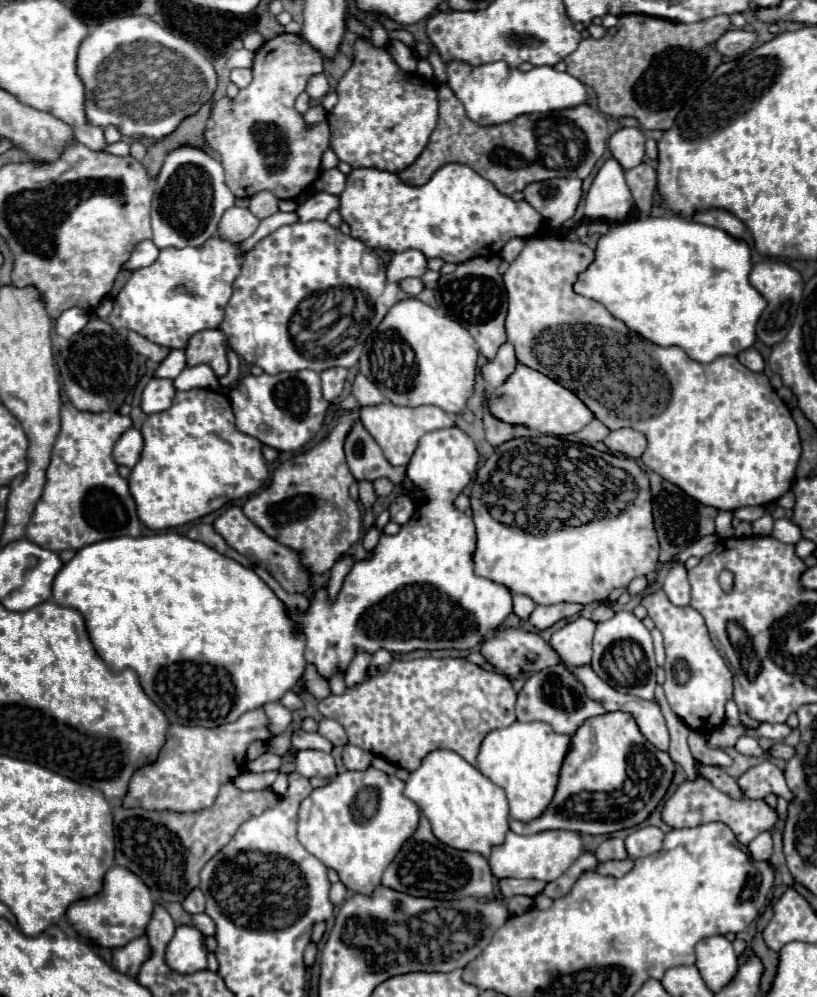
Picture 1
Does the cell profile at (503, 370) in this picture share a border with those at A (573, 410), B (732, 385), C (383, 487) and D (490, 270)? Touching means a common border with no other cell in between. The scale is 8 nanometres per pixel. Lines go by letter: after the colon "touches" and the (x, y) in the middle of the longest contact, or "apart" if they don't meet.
A: touches (507, 378)
B: touches (513, 349)
C: apart
D: touches (496, 351)

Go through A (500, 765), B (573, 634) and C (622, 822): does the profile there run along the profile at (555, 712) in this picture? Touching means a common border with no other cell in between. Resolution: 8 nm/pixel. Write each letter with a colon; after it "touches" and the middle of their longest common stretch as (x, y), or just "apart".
A: touches (544, 722)
B: touches (564, 664)
C: touches (585, 720)

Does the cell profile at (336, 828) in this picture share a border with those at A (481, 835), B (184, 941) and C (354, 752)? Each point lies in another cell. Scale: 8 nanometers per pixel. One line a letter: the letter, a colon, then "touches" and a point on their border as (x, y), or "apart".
A: touches (410, 799)
B: apart
C: touches (356, 769)

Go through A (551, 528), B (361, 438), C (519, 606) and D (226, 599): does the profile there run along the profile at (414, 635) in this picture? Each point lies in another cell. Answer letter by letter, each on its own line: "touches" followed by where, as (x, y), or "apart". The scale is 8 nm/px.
A: touches (473, 564)
B: touches (404, 473)
C: touches (511, 602)
D: touches (299, 633)

